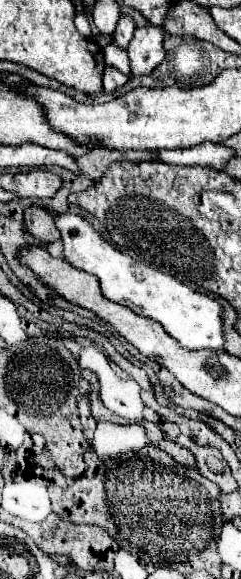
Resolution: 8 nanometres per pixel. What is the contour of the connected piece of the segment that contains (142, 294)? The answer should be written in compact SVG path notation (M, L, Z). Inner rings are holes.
M57 215L55 225L61 231L65 261L85 273L95 275L101 283L101 293L107 299L123 303L137 315L155 319L163 325L167 335L177 339L187 349L223 349L225 337L221 331L221 305L215 299L189 289L175 277L165 275L129 257L127 253L121 253L81 215Z

